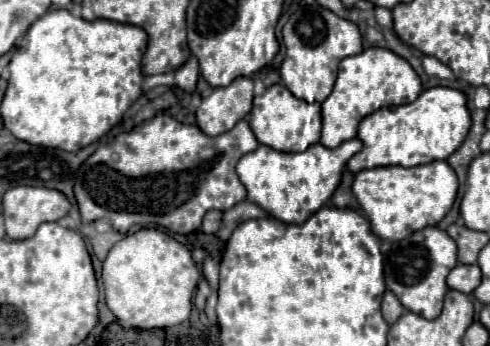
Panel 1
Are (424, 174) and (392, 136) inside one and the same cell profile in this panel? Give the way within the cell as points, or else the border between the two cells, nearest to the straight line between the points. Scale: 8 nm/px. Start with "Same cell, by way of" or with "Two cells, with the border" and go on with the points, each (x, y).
Two cells, with the border (354, 174), (365, 169), (374, 169), (375, 167), (401, 166), (411, 168), (426, 165), (431, 163), (431, 161), (447, 160)

